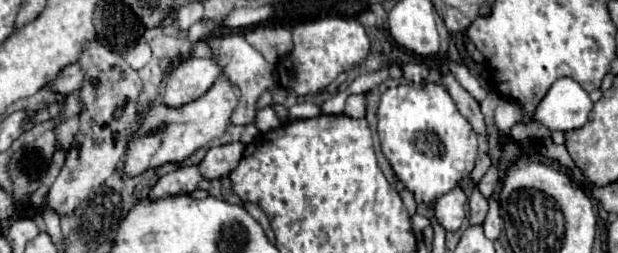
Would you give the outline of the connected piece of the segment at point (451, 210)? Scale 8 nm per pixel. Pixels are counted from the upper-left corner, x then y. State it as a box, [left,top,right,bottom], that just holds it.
[435,188,467,232]

